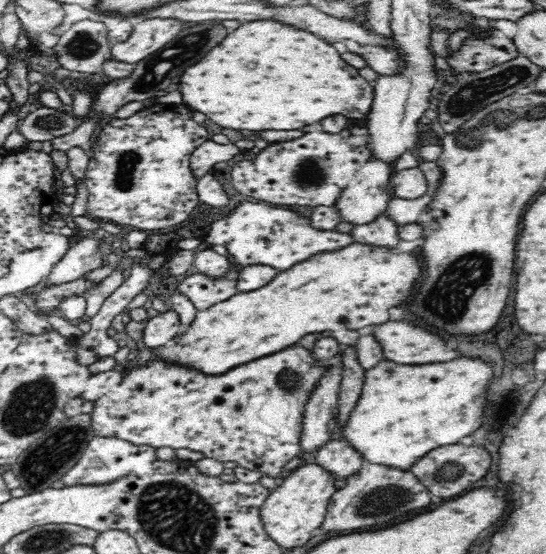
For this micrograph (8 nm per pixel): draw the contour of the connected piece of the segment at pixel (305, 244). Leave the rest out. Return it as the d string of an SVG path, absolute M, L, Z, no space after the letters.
M263 201L241 202L233 209L231 216L213 222L209 234L203 239L210 246L223 245L229 250L229 259L243 268L253 264L265 264L277 270L289 270L293 264L307 261L311 256L337 250L353 243L350 233L337 229L323 230L311 225L310 217L305 217L281 205L266 204Z

